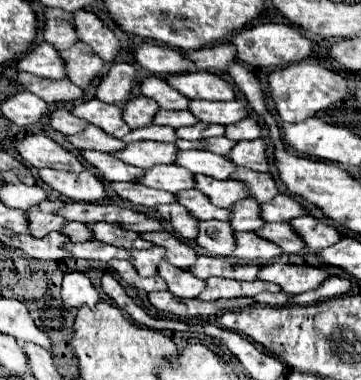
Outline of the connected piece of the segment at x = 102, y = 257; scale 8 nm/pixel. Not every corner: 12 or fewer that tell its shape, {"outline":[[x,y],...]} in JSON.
{"outline":[[98,241],[70,243],[74,259],[132,259],[126,249]]}

